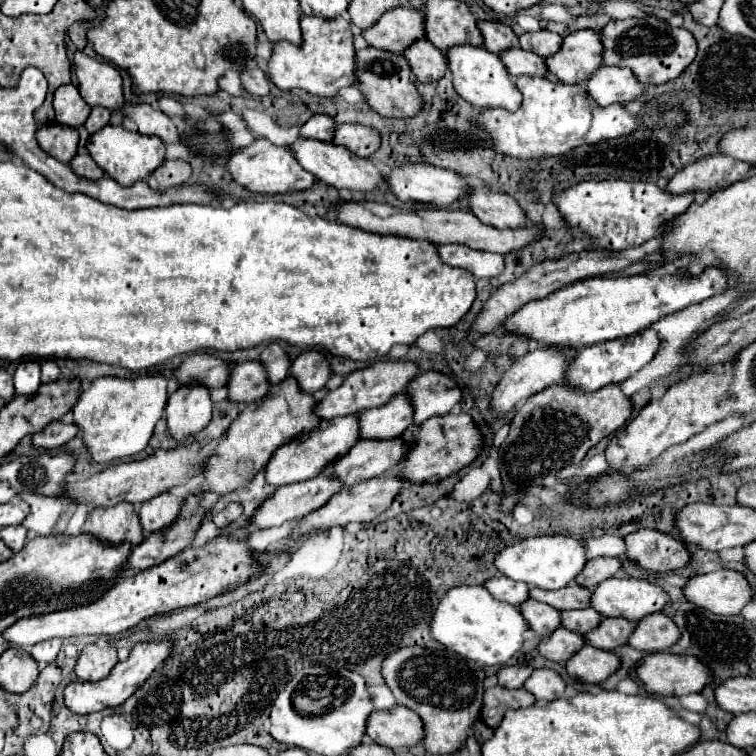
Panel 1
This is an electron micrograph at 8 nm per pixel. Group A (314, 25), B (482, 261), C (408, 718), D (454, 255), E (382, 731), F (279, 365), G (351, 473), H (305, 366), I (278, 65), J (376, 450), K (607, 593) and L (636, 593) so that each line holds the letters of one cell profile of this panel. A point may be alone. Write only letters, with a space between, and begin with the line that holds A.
A I
B D
C E
F
G J
H
K L

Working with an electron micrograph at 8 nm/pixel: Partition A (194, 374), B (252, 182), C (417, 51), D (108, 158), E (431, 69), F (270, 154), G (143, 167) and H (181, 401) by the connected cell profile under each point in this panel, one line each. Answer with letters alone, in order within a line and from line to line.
A
B F
C E
D G
H

